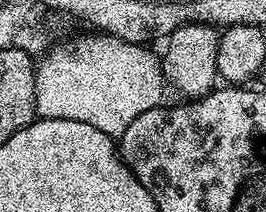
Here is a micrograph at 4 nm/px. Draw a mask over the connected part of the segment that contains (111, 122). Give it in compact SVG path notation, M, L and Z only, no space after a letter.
M85 32L82 38L70 42L50 45L43 57L36 63L35 100L37 114L43 118L63 120L83 120L91 128L99 128L107 137L117 140L138 116L143 116L151 108L162 105L161 98L167 91L165 76L161 72L158 55L153 55L148 45L124 42L104 32Z

